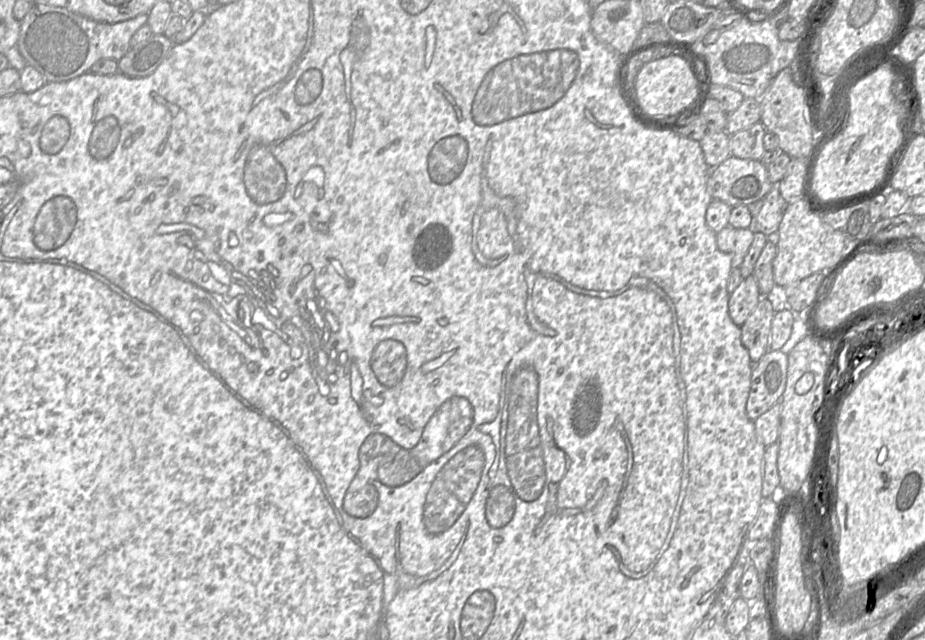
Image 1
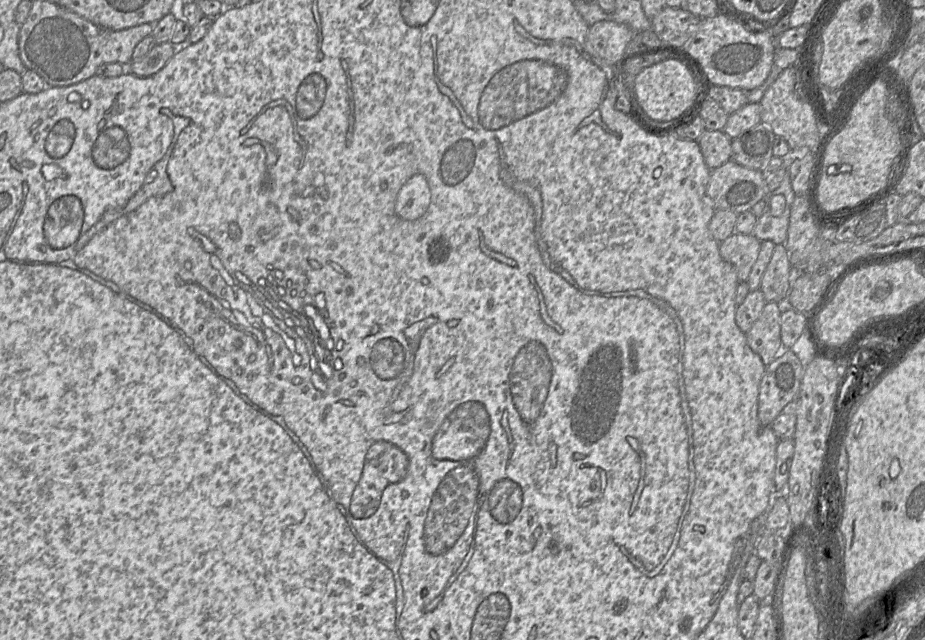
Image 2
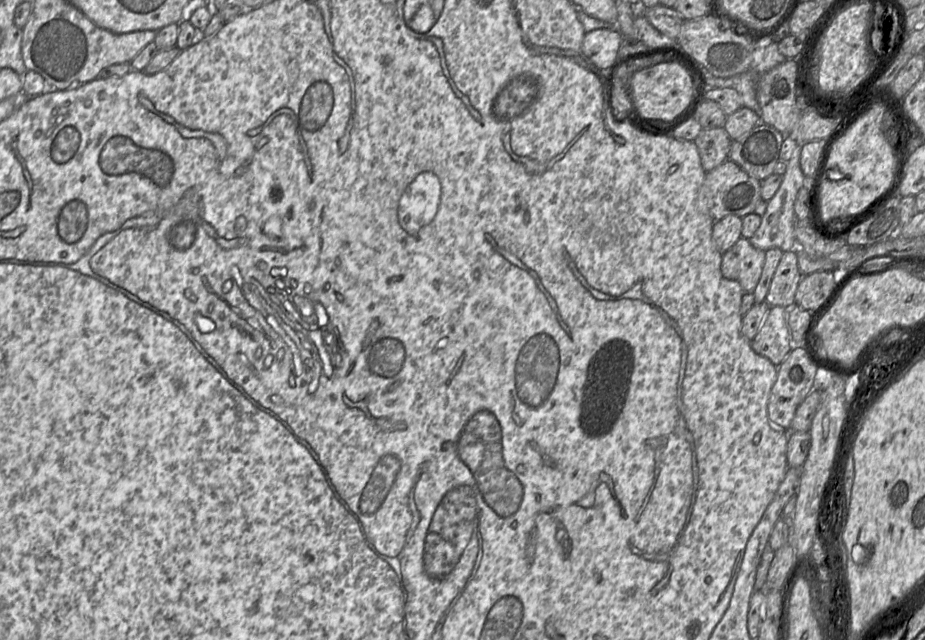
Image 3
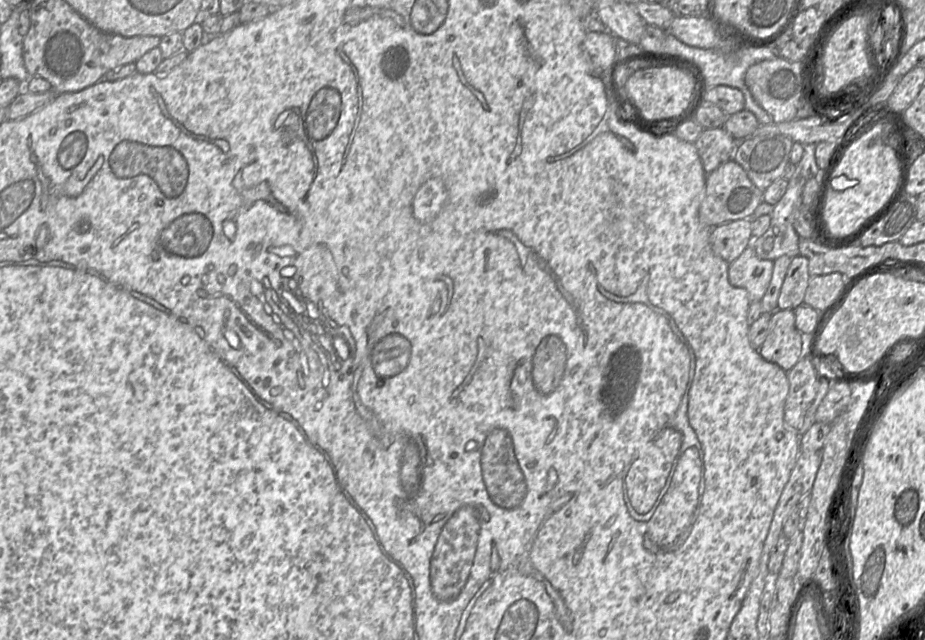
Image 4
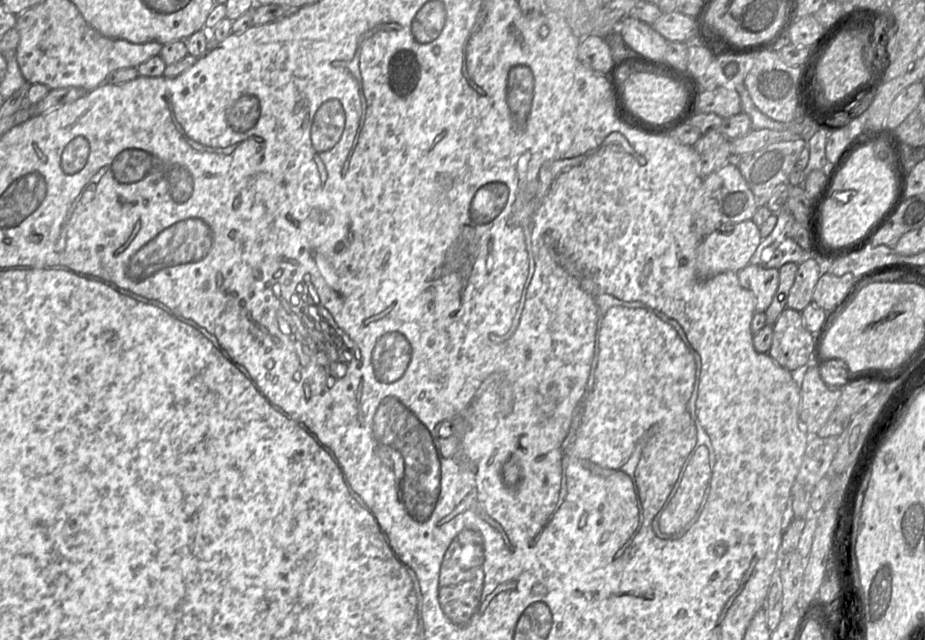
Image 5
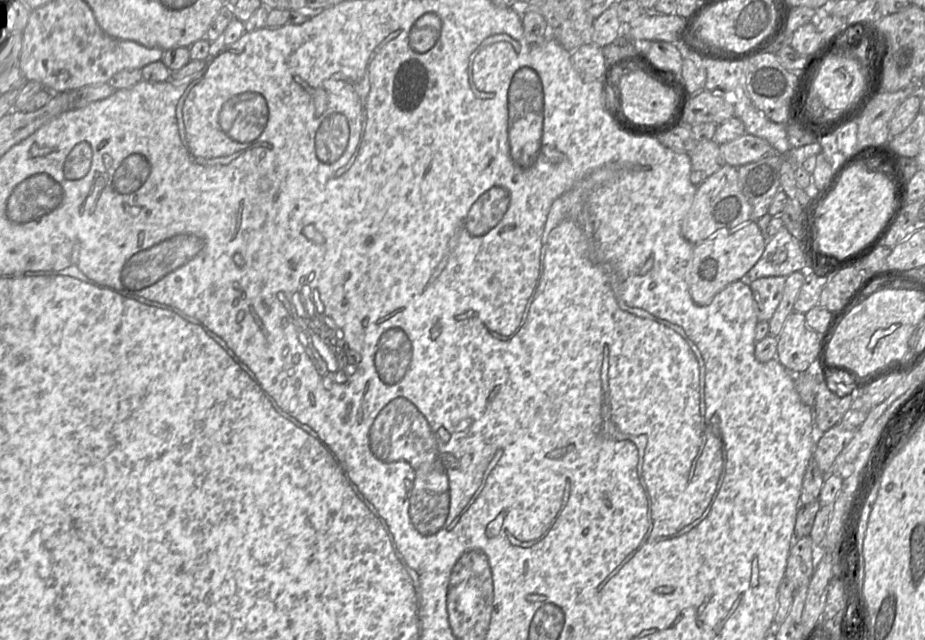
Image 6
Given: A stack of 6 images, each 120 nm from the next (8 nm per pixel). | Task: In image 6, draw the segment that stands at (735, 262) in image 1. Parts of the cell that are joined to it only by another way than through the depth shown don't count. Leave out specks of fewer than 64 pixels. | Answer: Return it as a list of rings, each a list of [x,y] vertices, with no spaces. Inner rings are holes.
[[[762,277],[750,283],[759,321],[769,321],[775,313],[784,292],[786,277]]]

